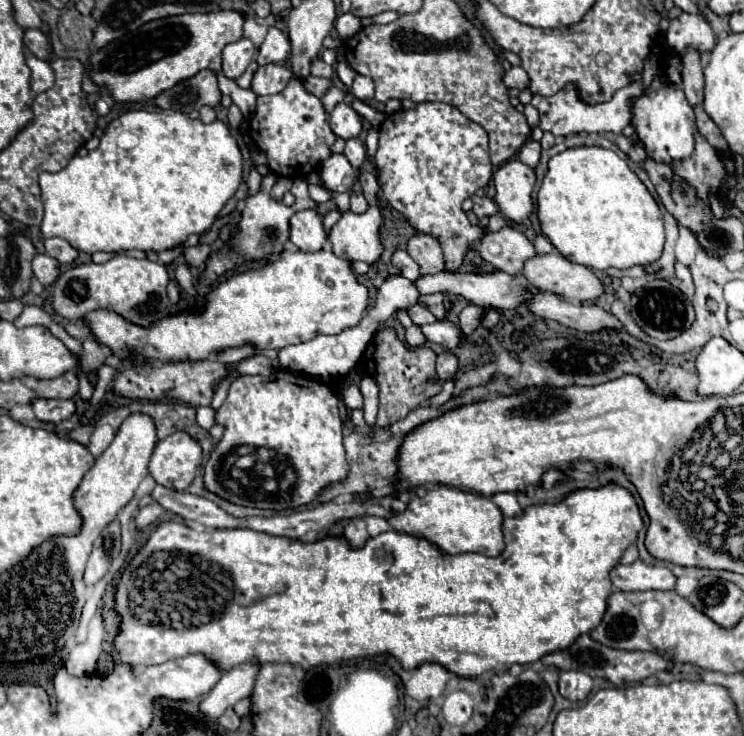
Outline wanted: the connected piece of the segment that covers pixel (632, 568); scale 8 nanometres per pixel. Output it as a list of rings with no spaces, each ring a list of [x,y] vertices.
[[[636,560],[628,566],[618,564],[610,572],[610,580],[618,590],[674,590],[676,576],[666,566],[648,566]]]

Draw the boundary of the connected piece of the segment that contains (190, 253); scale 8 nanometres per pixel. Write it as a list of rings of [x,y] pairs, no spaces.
[[[198,244],[198,246],[190,246],[190,248],[184,248],[184,260],[188,266],[196,266],[196,268],[202,268],[208,254],[210,254],[210,246],[206,244]]]

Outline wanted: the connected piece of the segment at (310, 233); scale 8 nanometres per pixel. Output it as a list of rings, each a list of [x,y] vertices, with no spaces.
[[[314,210],[296,212],[290,218],[290,240],[304,252],[318,252],[326,244],[322,218]]]

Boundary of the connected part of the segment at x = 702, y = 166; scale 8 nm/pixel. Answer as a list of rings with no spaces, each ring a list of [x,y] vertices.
[[[696,134],[696,148],[692,156],[680,162],[672,162],[672,168],[680,178],[692,184],[698,196],[704,200],[708,200],[710,192],[718,192],[726,174],[722,156],[700,134]]]

